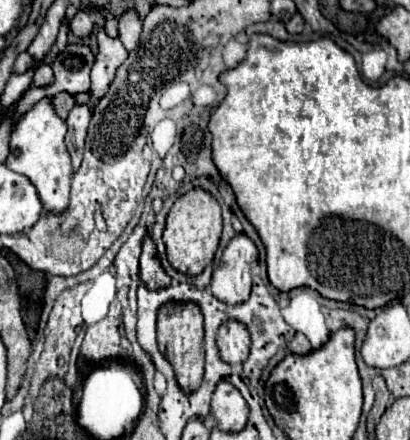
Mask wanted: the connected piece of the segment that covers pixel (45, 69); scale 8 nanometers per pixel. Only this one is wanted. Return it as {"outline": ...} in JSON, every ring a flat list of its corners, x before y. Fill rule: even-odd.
{"outline":[[43,64,37,68,35,72,35,80,33,80,33,86,47,86,53,82,53,70,49,64]]}

